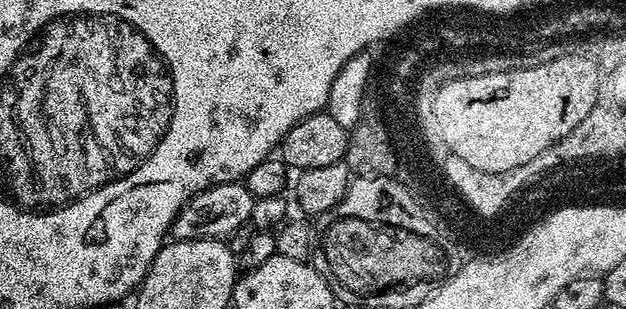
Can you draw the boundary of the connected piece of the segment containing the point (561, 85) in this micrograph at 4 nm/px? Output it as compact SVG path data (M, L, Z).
M574 55L530 68L447 81L439 98L441 133L476 169L515 170L570 134L591 113L599 94L598 69L597 62Z

